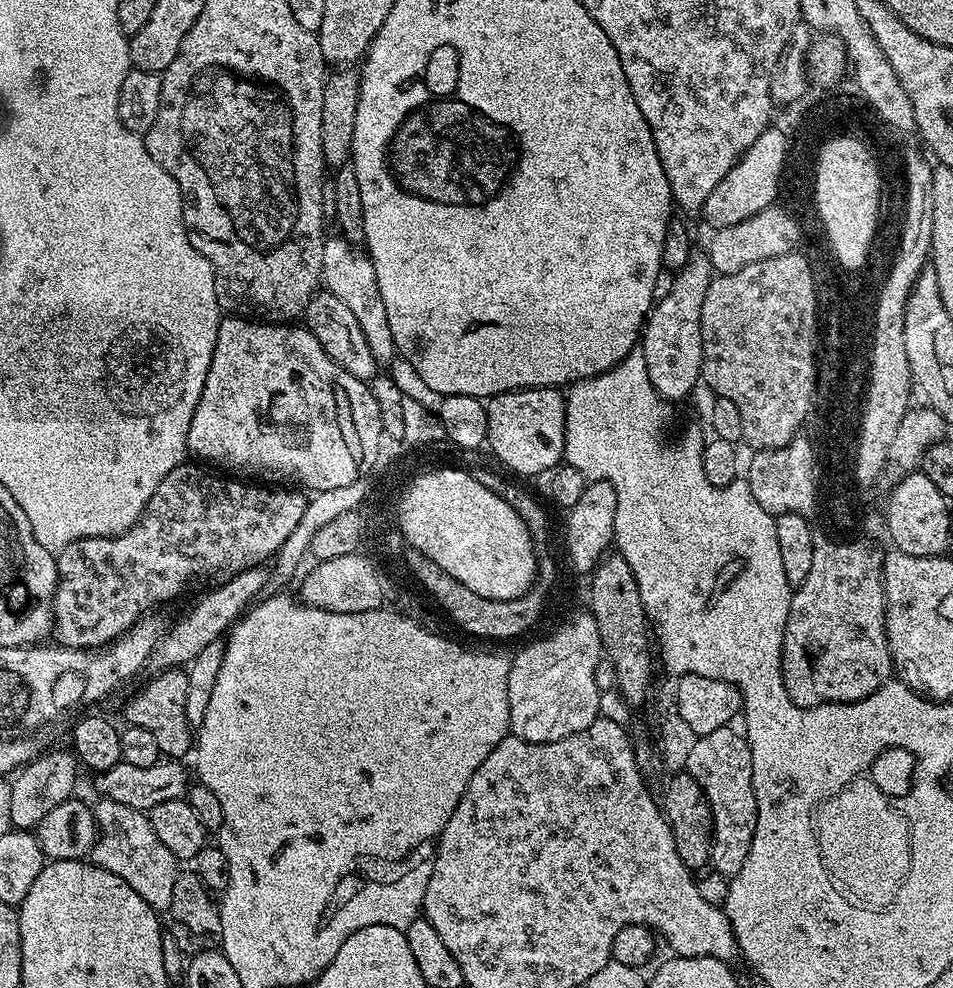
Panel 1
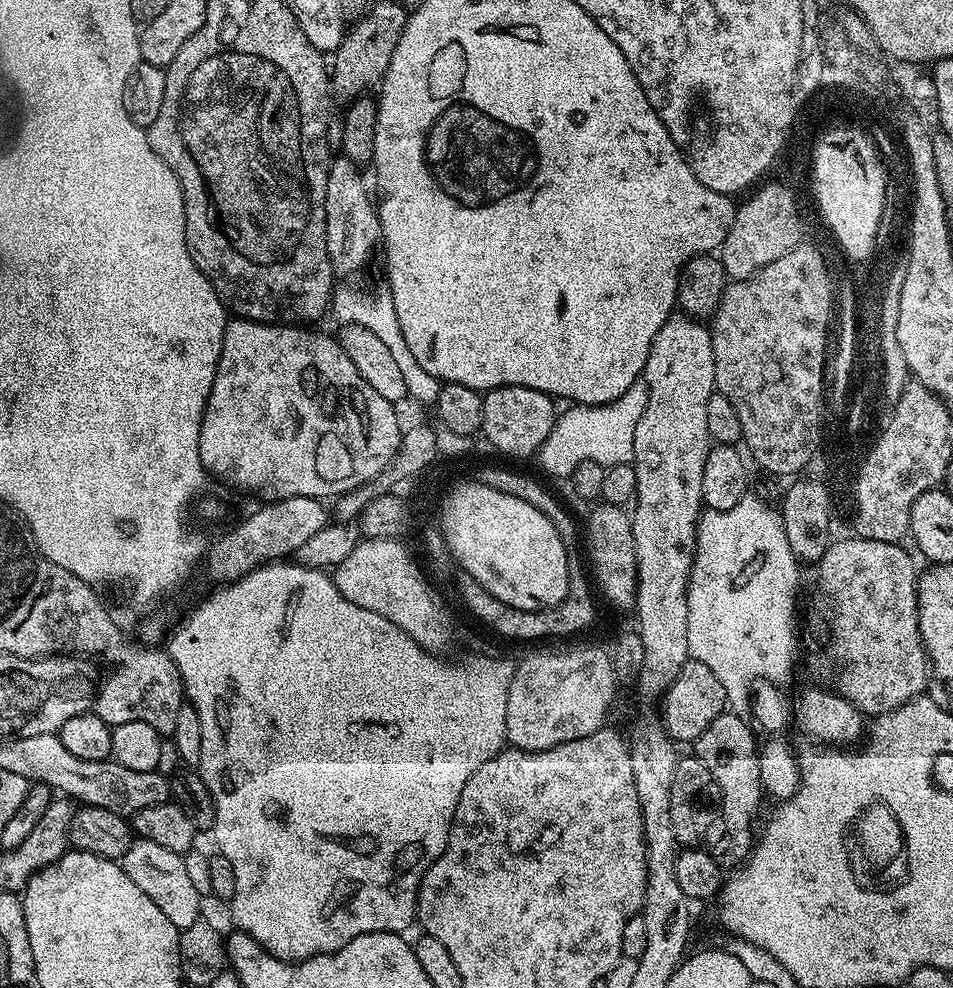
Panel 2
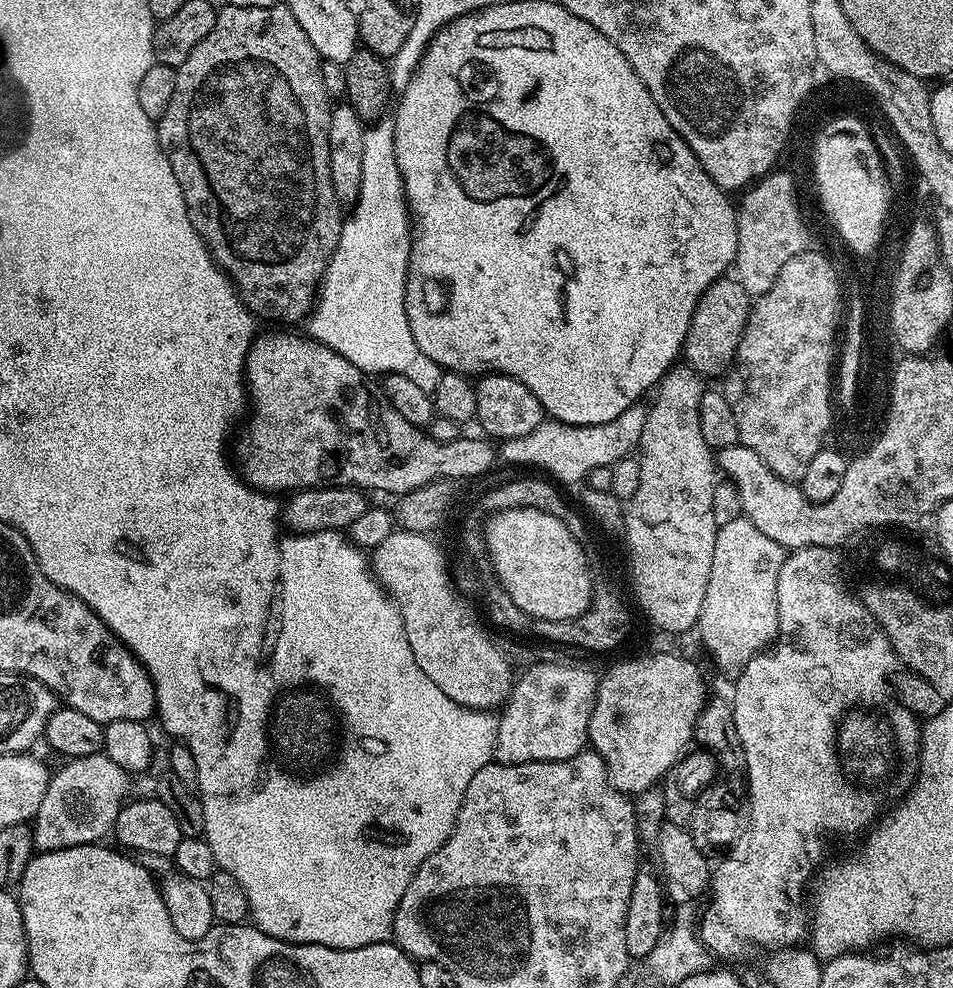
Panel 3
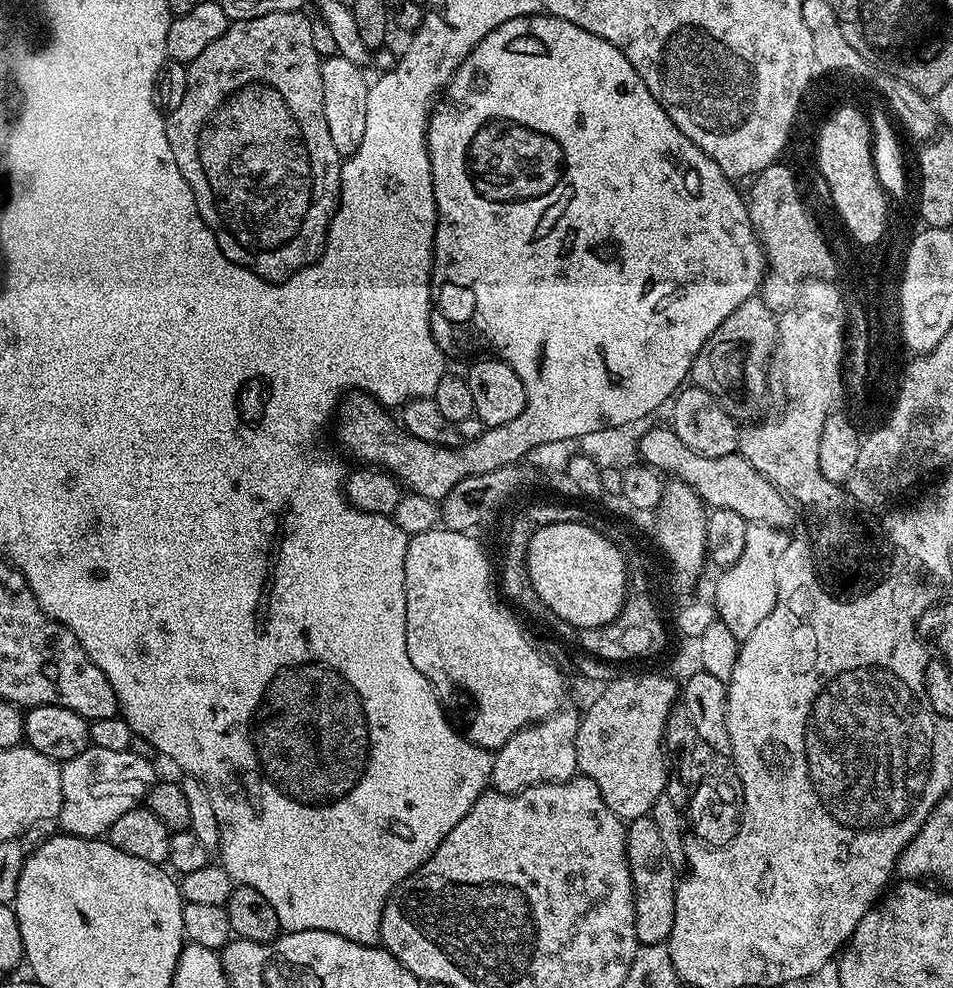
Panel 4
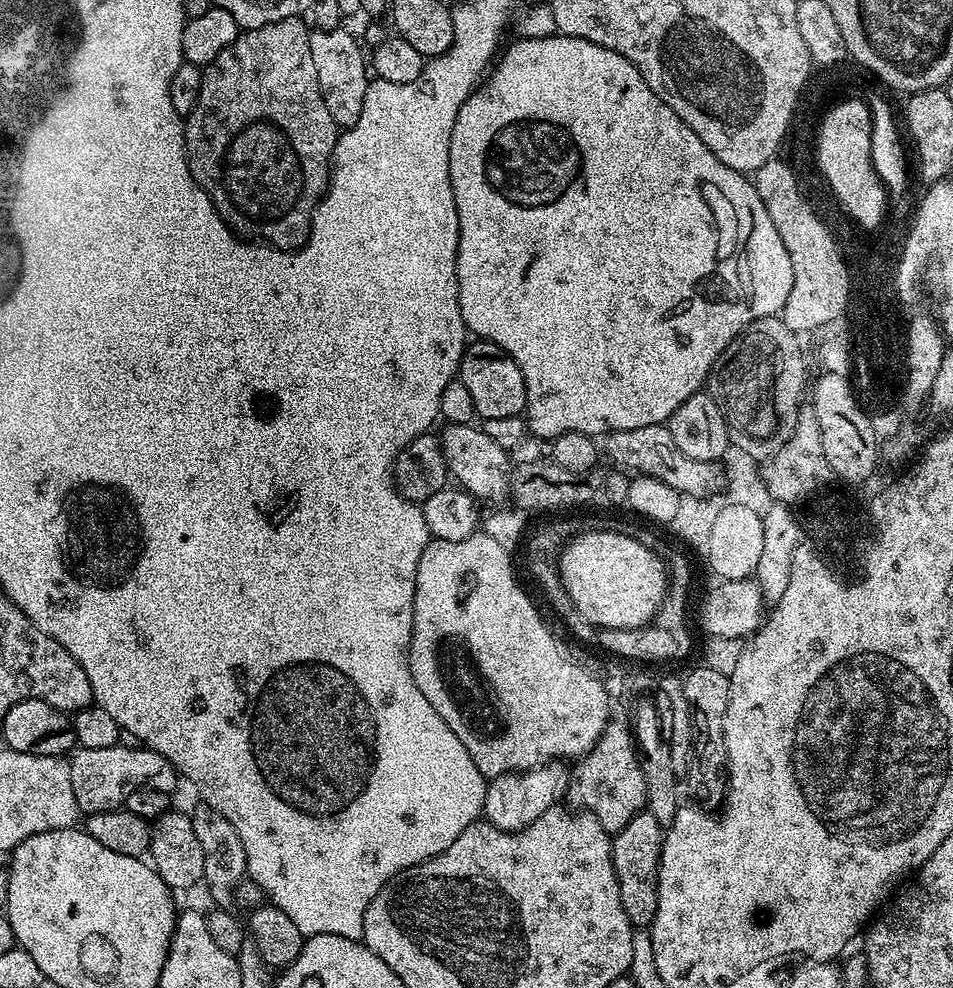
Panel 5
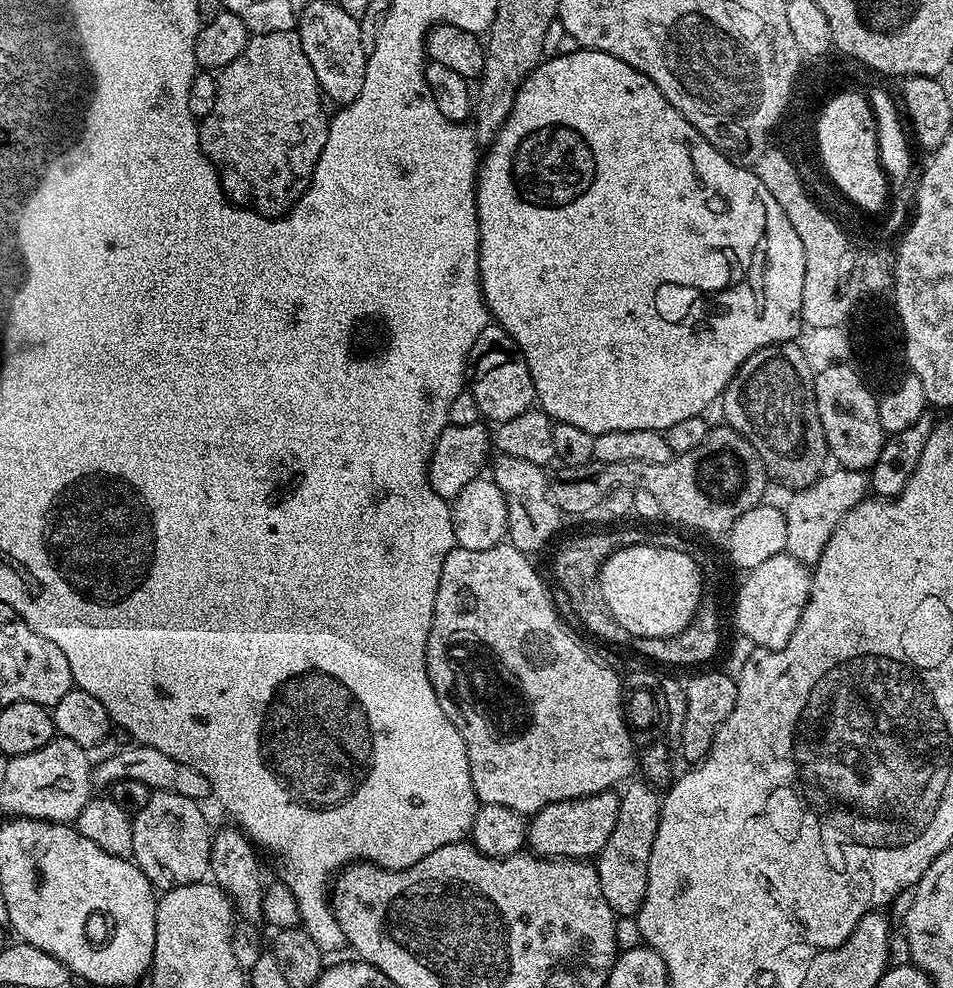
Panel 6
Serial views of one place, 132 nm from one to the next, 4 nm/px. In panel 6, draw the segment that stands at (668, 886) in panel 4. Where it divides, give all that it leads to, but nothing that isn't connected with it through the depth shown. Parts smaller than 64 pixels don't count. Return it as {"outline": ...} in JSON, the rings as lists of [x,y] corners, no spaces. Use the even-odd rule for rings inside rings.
{"outline":[[[647,782],[639,783],[629,783],[623,789],[625,792],[619,793],[618,822],[614,822],[614,834],[610,834],[606,846],[594,860],[602,898],[606,898],[610,910],[617,917],[635,917],[640,911],[650,874],[650,850],[654,850],[654,834],[658,834],[660,825],[661,793]]]}

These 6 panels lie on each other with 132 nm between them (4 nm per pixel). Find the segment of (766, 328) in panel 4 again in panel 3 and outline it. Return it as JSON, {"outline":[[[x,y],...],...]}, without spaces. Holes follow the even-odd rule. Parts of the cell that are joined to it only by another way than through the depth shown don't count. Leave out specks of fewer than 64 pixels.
{"outline":[[[721,278],[707,288],[691,316],[690,330],[684,339],[682,353],[685,363],[697,375],[707,379],[720,375],[723,377],[735,365],[736,351],[744,336],[744,327],[752,306],[753,301],[748,292],[735,278]]]}

